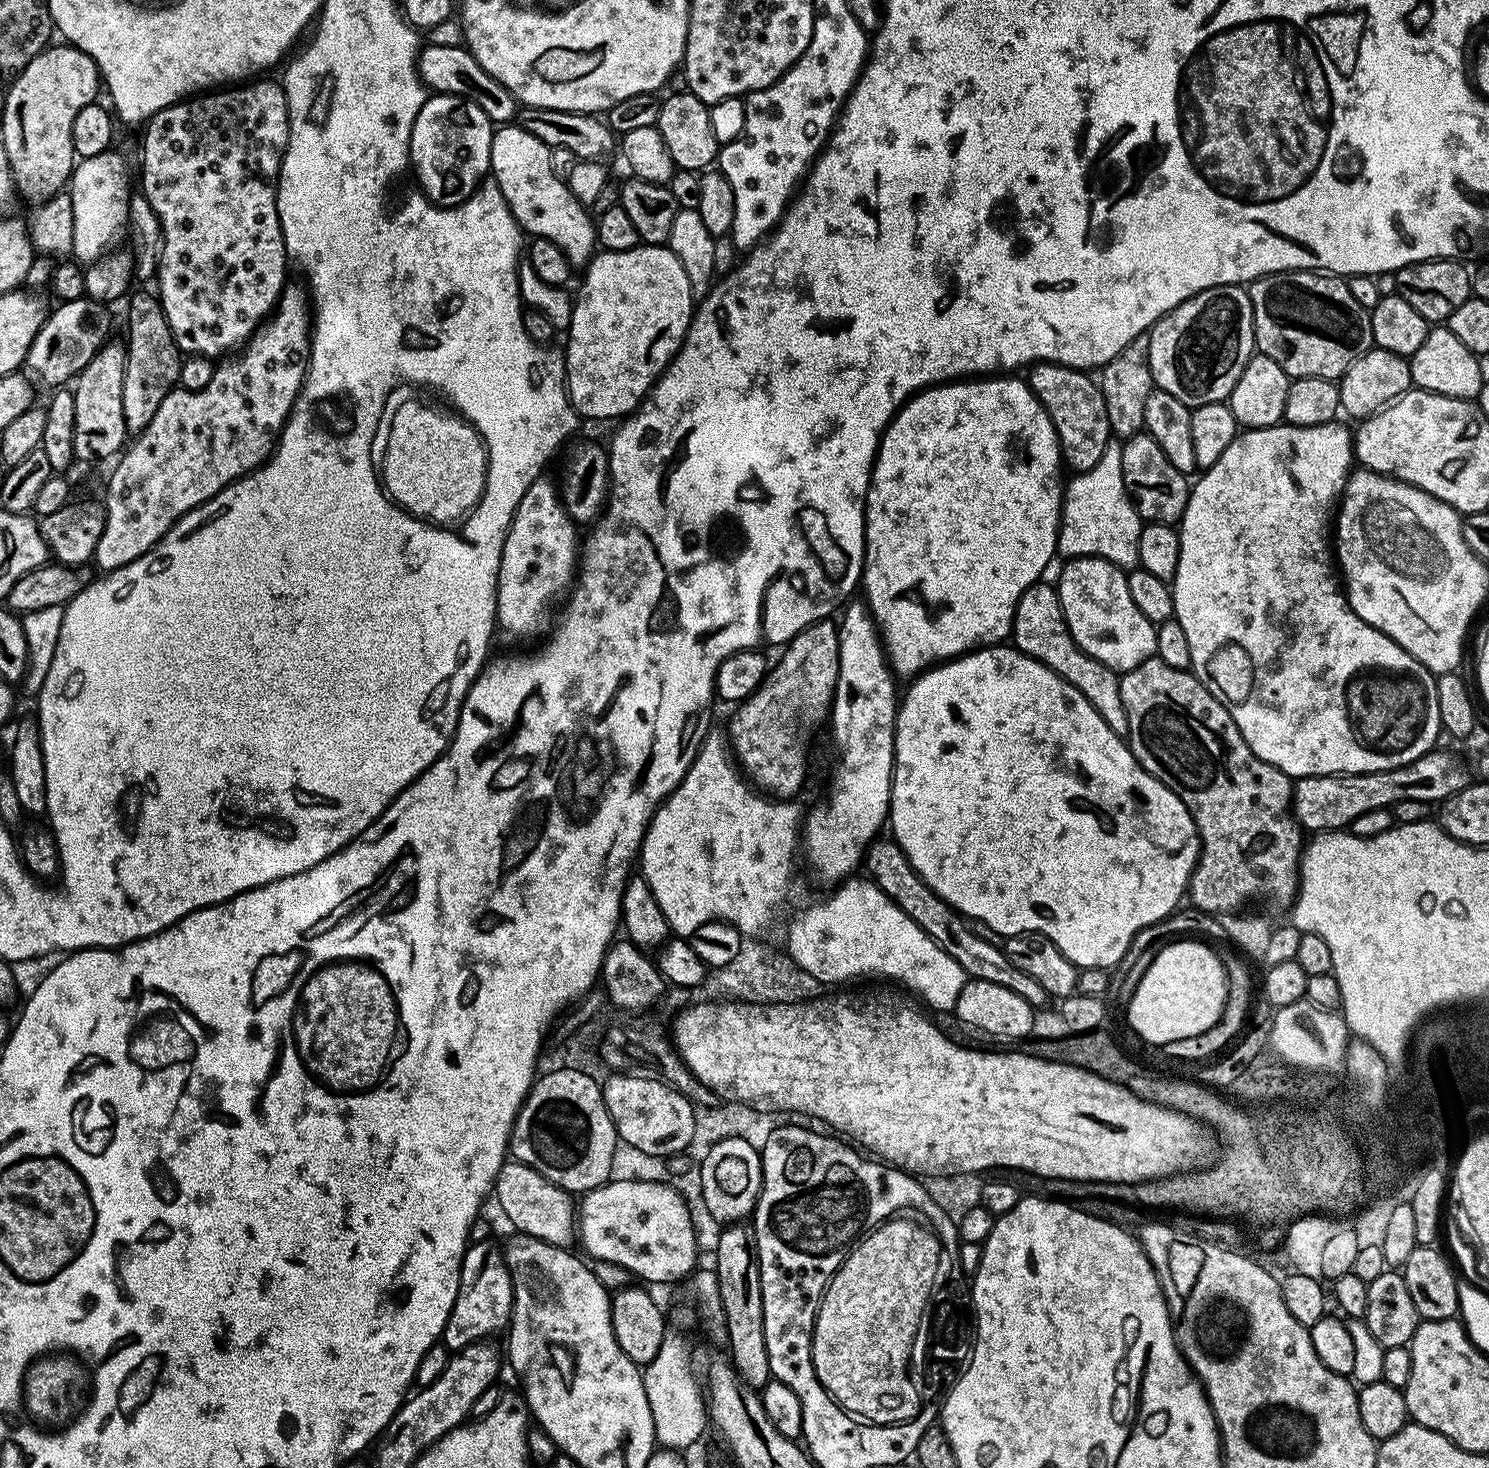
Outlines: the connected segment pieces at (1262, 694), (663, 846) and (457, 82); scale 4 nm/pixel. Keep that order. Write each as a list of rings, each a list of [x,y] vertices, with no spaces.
[[[1339,419],[1326,422],[1322,426],[1294,426],[1293,424],[1281,422],[1275,424],[1272,428],[1250,428],[1241,431],[1236,439],[1226,446],[1225,452],[1221,454],[1221,457],[1203,473],[1202,476],[1204,477],[1197,484],[1195,481],[1191,485],[1184,517],[1178,522],[1180,557],[1178,558],[1176,578],[1171,581],[1170,587],[1172,589],[1172,597],[1174,598],[1174,619],[1182,626],[1182,630],[1186,630],[1186,638],[1190,642],[1191,671],[1206,686],[1206,690],[1210,690],[1210,694],[1214,694],[1214,698],[1218,698],[1218,702],[1222,702],[1222,706],[1226,706],[1226,710],[1234,718],[1234,722],[1238,726],[1242,738],[1246,738],[1246,742],[1250,746],[1252,753],[1258,758],[1265,760],[1270,766],[1278,766],[1278,770],[1282,770],[1287,776],[1293,778],[1299,778],[1301,776],[1339,776],[1353,772],[1394,770],[1398,766],[1406,766],[1410,762],[1417,760],[1418,757],[1433,751],[1435,744],[1432,743],[1439,736],[1442,736],[1440,715],[1438,714],[1436,676],[1429,668],[1422,666],[1422,662],[1415,660],[1409,652],[1402,650],[1402,646],[1398,646],[1398,642],[1394,642],[1386,634],[1382,634],[1382,630],[1370,626],[1365,620],[1358,618],[1358,614],[1354,614],[1354,610],[1348,604],[1345,589],[1342,587],[1342,580],[1338,575],[1337,565],[1334,563],[1334,548],[1330,543],[1330,537],[1334,532],[1334,513],[1337,511],[1338,501],[1344,495],[1344,485],[1347,484],[1348,477],[1354,468],[1354,432],[1351,427],[1348,429],[1346,425],[1340,423],[1341,421]]]
[[[723,735],[703,737],[702,743],[696,753],[694,762],[688,767],[688,773],[682,778],[679,786],[672,791],[652,814],[652,820],[648,823],[648,829],[644,832],[644,841],[640,843],[638,853],[638,868],[641,868],[642,879],[650,886],[654,898],[658,898],[658,906],[662,906],[662,914],[666,918],[669,929],[677,937],[691,938],[694,930],[711,920],[722,920],[725,924],[732,924],[739,930],[741,937],[759,937],[780,916],[788,895],[796,888],[796,864],[792,861],[792,855],[797,855],[798,845],[802,840],[802,811],[788,798],[773,798],[767,794],[761,794],[751,783],[746,782],[739,767],[734,763],[734,757],[729,751],[730,745]]]
[[[428,44],[421,47],[416,68],[420,72],[420,81],[425,89],[446,96],[460,96],[463,100],[472,100],[492,119],[493,125],[503,126],[515,121],[518,116],[518,102],[498,78],[490,78],[482,66],[478,66],[478,58],[468,51],[467,47],[456,44]]]

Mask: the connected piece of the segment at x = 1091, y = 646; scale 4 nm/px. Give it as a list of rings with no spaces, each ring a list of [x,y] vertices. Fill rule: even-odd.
[[[1078,556],[1067,561],[1060,572],[1060,605],[1064,611],[1064,622],[1076,645],[1098,662],[1110,666],[1118,674],[1134,670],[1142,662],[1156,656],[1156,625],[1152,624],[1130,598],[1130,586],[1125,569],[1103,560],[1101,556]]]

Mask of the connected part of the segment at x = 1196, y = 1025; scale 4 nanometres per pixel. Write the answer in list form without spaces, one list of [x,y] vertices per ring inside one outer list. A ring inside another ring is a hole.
[[[1199,939],[1177,940],[1180,940],[1177,944],[1165,943],[1165,948],[1152,961],[1147,961],[1148,969],[1137,982],[1128,1004],[1128,1024],[1148,1044],[1166,1046],[1210,1030],[1218,1022],[1228,997],[1230,981],[1224,972],[1223,959],[1199,944]]]

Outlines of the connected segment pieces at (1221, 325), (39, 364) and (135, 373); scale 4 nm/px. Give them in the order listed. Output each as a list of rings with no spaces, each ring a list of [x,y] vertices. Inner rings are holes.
[[[1219,284],[1194,294],[1153,324],[1147,335],[1150,338],[1148,357],[1153,385],[1161,392],[1174,394],[1178,402],[1190,409],[1227,401],[1238,378],[1242,378],[1242,370],[1246,370],[1250,358],[1257,351],[1252,303],[1247,287],[1239,284]]]
[[[88,297],[75,299],[74,302],[61,301],[56,307],[58,308],[53,312],[51,309],[45,315],[44,324],[38,330],[30,346],[26,361],[27,371],[37,381],[40,379],[48,390],[67,385],[79,375],[90,360],[98,354],[100,348],[105,345],[104,335],[107,334],[108,327],[112,324],[111,318],[108,317],[107,305],[100,304],[97,300],[90,300]]]
[[[135,290],[129,295],[131,298],[128,302],[127,360],[125,382],[122,386],[122,405],[127,431],[139,434],[150,422],[150,418],[158,414],[162,398],[166,398],[166,394],[177,387],[182,353],[170,330],[170,322],[166,322],[166,314],[159,299],[144,290],[134,292]]]

